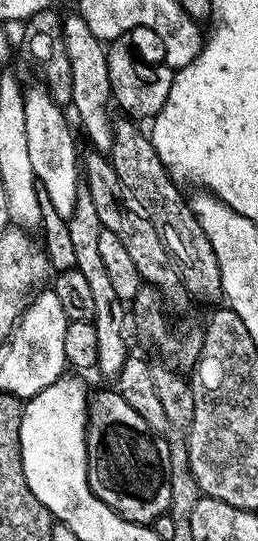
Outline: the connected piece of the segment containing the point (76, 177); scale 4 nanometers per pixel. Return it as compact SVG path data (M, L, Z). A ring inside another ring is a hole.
M37 83L24 93L24 132L28 134L28 156L32 162L32 171L36 175L41 192L56 207L56 215L70 218L76 211L76 199L80 192L80 152L74 146L74 133L66 122L63 106L57 105L45 84Z

